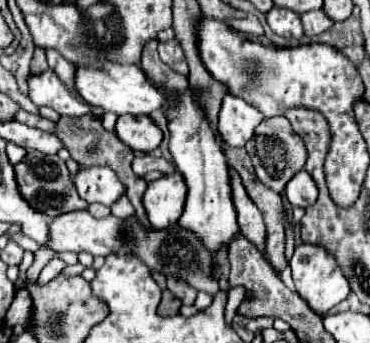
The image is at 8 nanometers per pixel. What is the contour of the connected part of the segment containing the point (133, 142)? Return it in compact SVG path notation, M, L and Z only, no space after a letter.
M121 115L115 125L117 137L133 151L151 153L159 147L163 133L147 115Z

